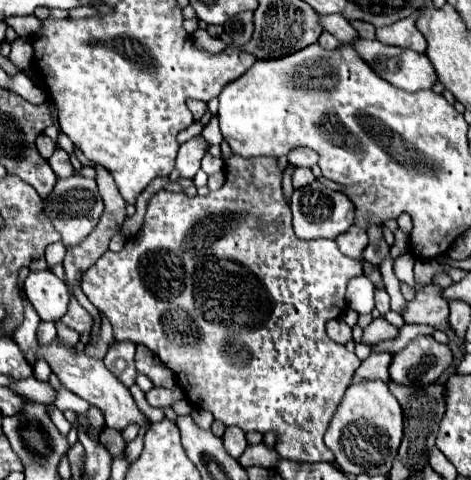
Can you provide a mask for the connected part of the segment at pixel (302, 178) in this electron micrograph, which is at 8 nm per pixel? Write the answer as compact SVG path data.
M295 169L295 173L293 173L293 187L295 189L311 185L313 181L315 181L315 175L311 169Z

